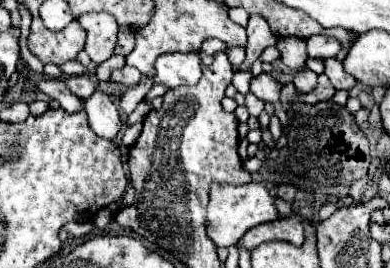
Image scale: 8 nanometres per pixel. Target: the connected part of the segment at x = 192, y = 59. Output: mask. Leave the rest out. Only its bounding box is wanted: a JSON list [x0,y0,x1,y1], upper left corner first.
[153,53,201,89]

